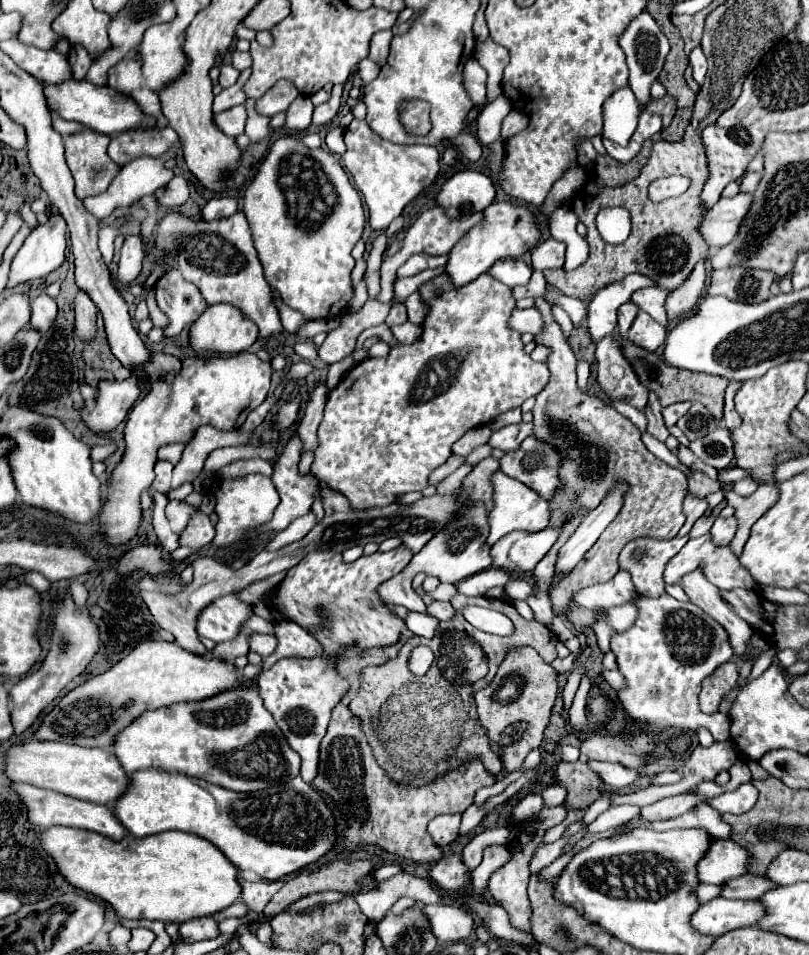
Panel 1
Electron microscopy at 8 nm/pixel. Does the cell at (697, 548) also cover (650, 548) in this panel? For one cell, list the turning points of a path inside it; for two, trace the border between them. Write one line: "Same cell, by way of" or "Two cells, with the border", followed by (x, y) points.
Two cells, with the border (666, 584), (663, 575), (667, 563), (670, 561), (670, 558), (673, 558), (685, 546), (685, 543), (690, 538)

